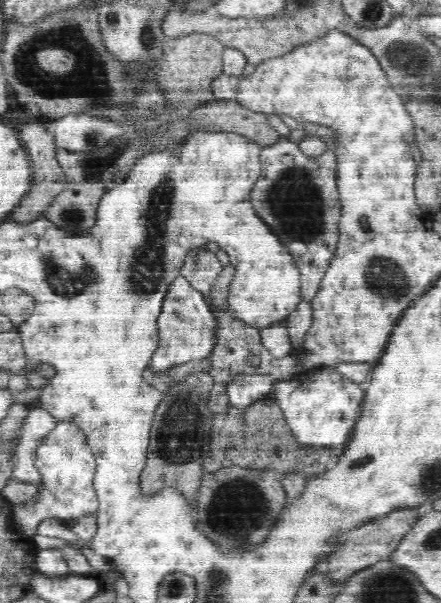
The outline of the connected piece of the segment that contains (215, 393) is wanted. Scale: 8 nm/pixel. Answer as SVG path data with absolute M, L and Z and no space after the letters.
M226 313L216 314L218 318L218 334L219 345L215 347L215 351L210 355L212 368L210 374L213 376L215 385L210 393L211 411L215 414L229 413L230 397L226 392L228 385L232 379L242 375L267 376L272 380L280 378L291 378L296 371L295 360L291 359L291 355L277 359L273 357L265 347L265 342L261 337L261 329L251 327L246 323L235 320Z

